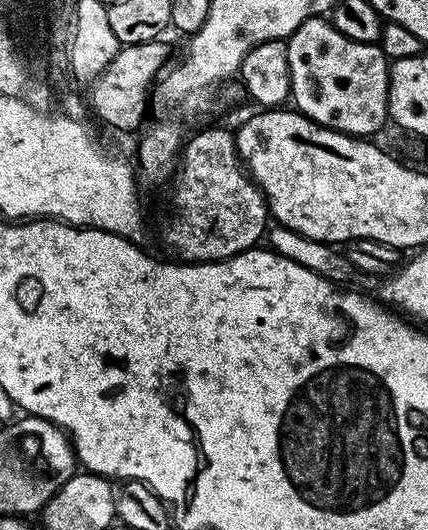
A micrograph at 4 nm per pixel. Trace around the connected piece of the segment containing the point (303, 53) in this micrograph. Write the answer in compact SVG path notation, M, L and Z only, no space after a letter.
M313 16L299 26L286 40L288 70L290 71L290 94L292 104L302 115L315 120L321 128L331 128L355 138L373 137L373 132L388 124L388 90L390 89L390 64L378 44L356 42L340 30L336 30L329 19Z

